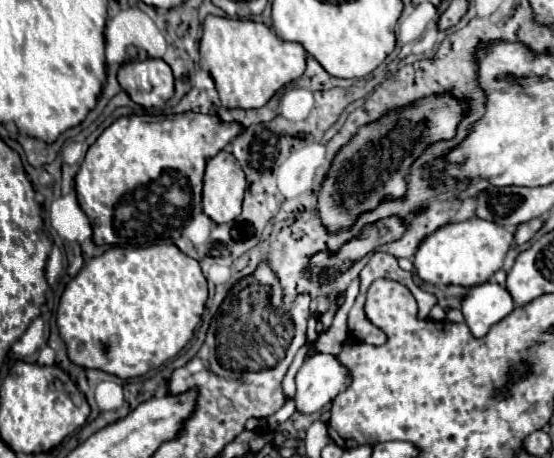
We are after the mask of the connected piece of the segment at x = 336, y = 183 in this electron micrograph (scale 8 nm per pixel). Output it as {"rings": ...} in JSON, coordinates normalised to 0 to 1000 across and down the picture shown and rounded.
{"rings":[[[771,212],[771,221],[749,229],[749,238],[727,238],[727,247],[713,247],[713,255],[691,255],[684,273],[648,282],[648,299],[605,343],[594,386],[579,404],[572,456],[583,491],[597,504],[623,500],[652,461],[673,456],[691,430],[724,430],[731,421],[738,360],[760,338],[767,317],[821,295],[832,242],[832,225],[814,212]]]}

